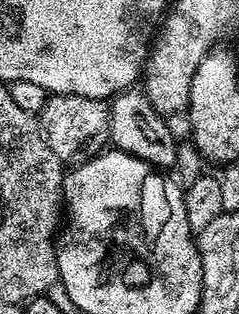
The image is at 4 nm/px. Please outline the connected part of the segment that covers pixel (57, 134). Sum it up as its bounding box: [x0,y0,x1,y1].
[41,93,111,166]

